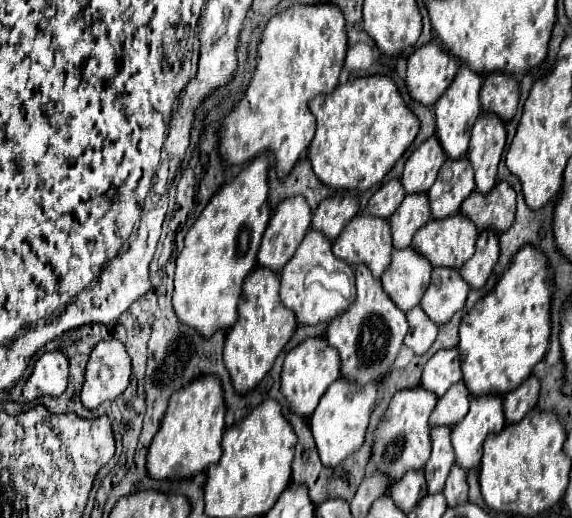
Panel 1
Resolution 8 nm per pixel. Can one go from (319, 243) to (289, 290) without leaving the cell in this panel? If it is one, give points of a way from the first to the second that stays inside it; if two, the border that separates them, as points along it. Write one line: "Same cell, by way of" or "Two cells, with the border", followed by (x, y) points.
Same cell, by way of (309, 245), (286, 274)

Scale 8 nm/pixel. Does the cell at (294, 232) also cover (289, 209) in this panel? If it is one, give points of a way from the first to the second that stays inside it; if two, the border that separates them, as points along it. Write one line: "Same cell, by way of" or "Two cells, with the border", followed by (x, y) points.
Same cell, by way of (291, 231)

